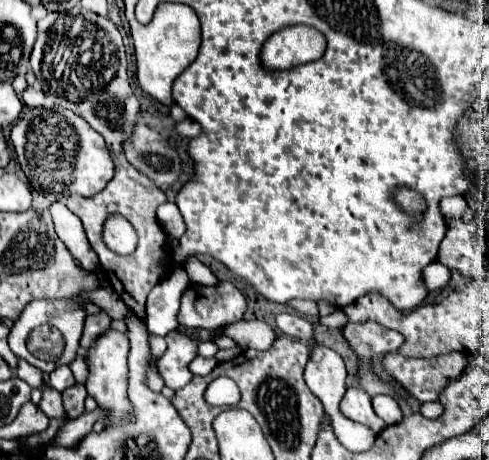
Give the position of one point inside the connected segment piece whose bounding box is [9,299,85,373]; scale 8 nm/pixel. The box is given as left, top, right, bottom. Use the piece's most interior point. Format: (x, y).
(67, 315)

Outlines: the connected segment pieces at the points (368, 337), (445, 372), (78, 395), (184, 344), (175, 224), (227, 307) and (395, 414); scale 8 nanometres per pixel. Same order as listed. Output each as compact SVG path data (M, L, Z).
M375 321L347 323L343 327L343 335L359 361L365 361L367 357L371 361L375 355L397 351L403 345L403 335Z
M389 353L383 359L385 369L419 401L437 401L443 387L459 379L467 367L465 353L449 353L435 359L409 359Z
M73 385L63 391L63 407L67 411L67 419L75 419L83 413L85 397L87 397L85 385Z
M175 331L167 333L165 341L167 341L167 351L159 357L155 369L165 379L167 387L181 389L193 379L189 371L189 363L197 355L197 343Z
M163 203L157 207L157 219L165 231L185 231L183 217L175 203Z
M227 281L217 285L191 285L181 295L177 321L187 327L219 329L239 321L247 309L243 293Z
M389 395L373 397L372 405L375 413L377 413L379 417L383 417L387 425L395 425L395 423L399 423L399 421L403 419L397 401L395 401L393 397L389 397Z

